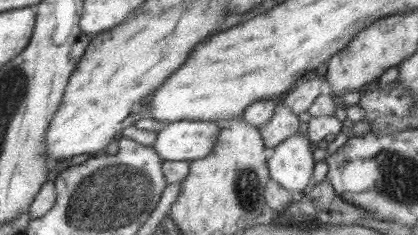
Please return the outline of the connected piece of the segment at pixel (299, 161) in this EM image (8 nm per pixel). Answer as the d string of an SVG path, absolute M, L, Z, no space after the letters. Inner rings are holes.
M298 132L271 150L273 155L268 159L268 166L272 179L280 186L295 193L311 186L316 162L310 143L306 135Z

